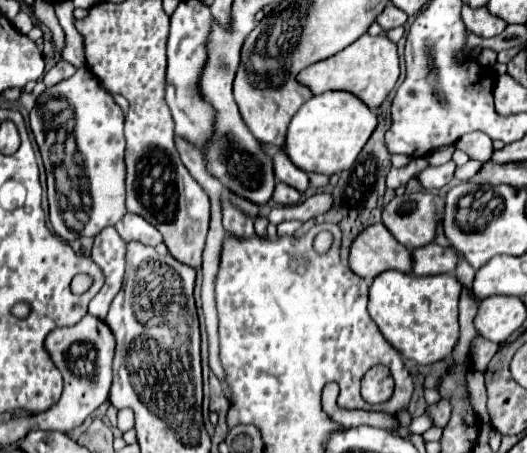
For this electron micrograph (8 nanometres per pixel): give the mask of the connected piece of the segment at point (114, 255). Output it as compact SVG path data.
M106 228L94 238L90 258L102 270L106 282L100 288L100 292L92 298L88 312L100 320L106 318L110 302L114 300L114 296L118 294L118 290L122 286L124 252L126 252L126 242L120 238L116 228Z

